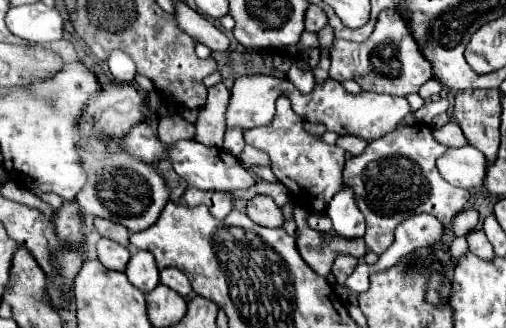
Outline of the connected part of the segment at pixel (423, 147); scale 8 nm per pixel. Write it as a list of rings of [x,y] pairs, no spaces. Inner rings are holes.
[[[410,125],[396,129],[384,139],[370,141],[366,151],[346,161],[344,181],[354,187],[356,203],[366,217],[366,245],[374,253],[384,253],[398,223],[416,213],[428,213],[448,225],[458,215],[470,193],[460,187],[452,187],[436,171],[436,159],[444,155],[446,147],[432,139],[432,131],[426,125]]]

